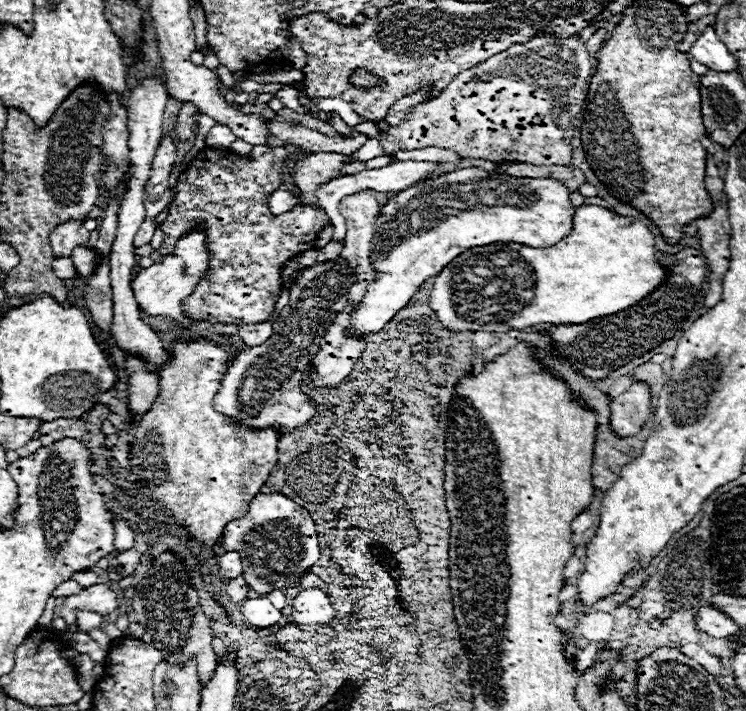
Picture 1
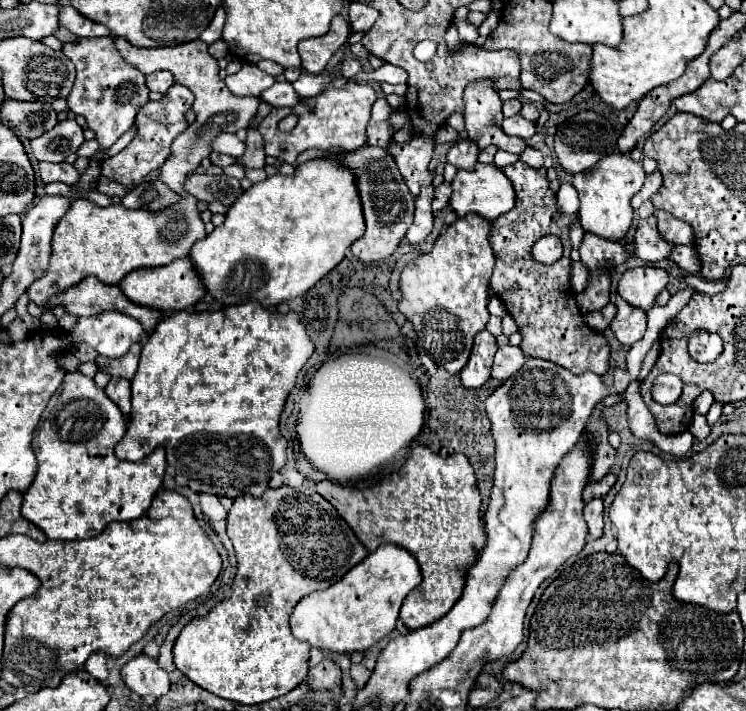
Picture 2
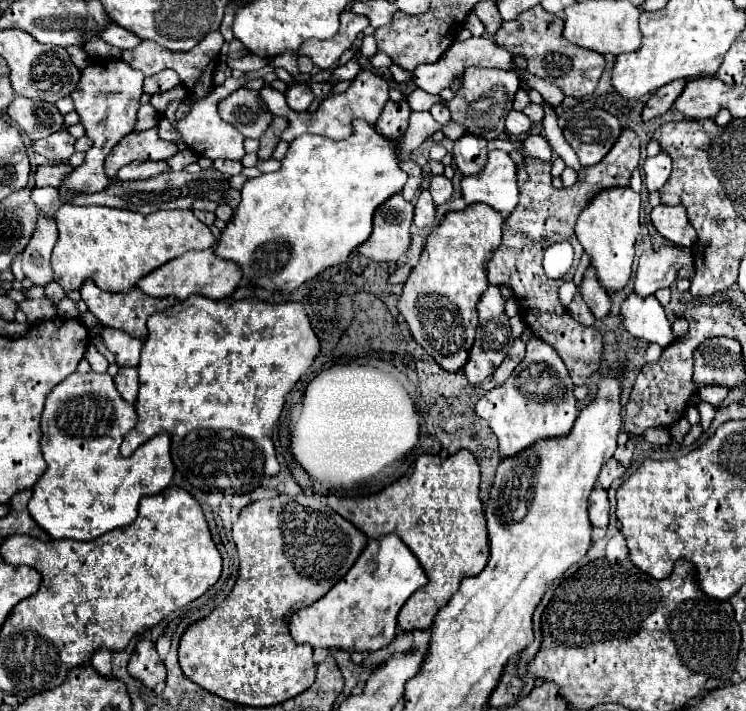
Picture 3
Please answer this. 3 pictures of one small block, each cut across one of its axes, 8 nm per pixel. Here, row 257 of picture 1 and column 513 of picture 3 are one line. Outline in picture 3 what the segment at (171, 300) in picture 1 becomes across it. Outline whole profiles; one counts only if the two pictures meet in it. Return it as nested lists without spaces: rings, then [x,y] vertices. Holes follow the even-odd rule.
[[[502,150],[488,152],[488,166],[480,174],[462,178],[462,196],[466,204],[484,202],[502,216],[508,216],[518,204],[516,166],[512,158]]]

